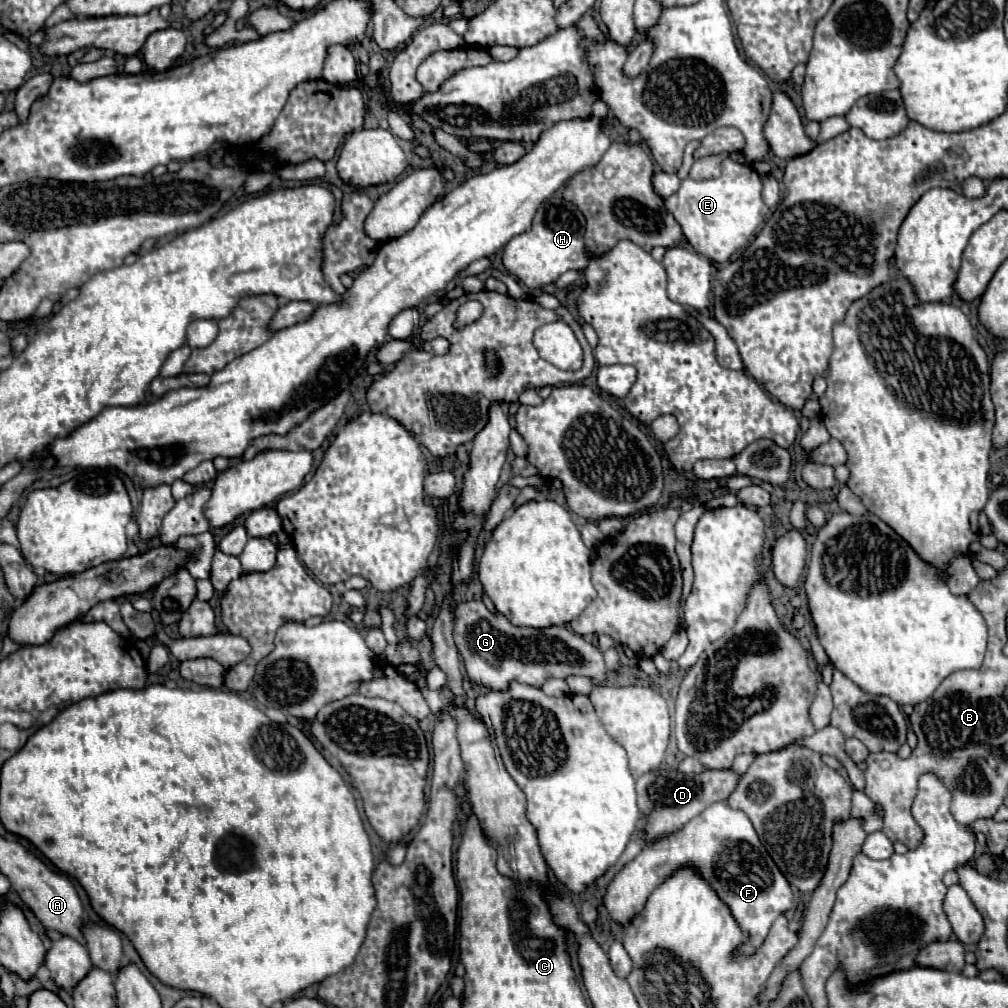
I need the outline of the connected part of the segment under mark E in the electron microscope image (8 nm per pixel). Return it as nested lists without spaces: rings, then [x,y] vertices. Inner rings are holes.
[[[722,160],[722,174],[718,178],[696,182],[684,178],[678,192],[666,198],[666,210],[680,224],[688,244],[712,262],[724,264],[732,254],[750,244],[750,236],[756,236],[768,214],[768,206],[762,202],[762,182],[758,174],[734,160]]]

